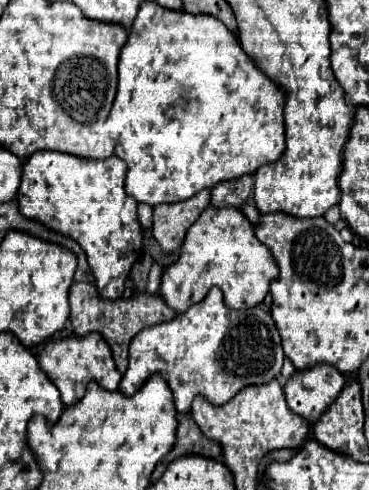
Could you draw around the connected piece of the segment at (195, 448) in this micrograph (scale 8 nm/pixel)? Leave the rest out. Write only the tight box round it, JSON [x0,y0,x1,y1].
[167,414,221,460]

